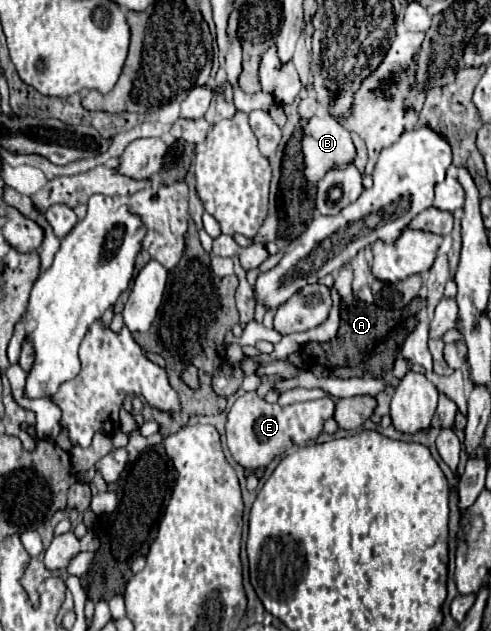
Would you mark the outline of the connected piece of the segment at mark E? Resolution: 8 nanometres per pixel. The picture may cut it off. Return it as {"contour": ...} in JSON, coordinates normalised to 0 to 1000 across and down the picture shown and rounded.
{"contour":[[[503,621],[479,634],[462,656],[462,707],[470,723],[483,735],[503,745],[540,742],[560,723],[617,707],[629,697],[642,697],[658,685],[658,669],[678,656],[682,640],[670,628],[629,634],[629,637],[601,637],[589,643],[544,640],[519,621]]]}

